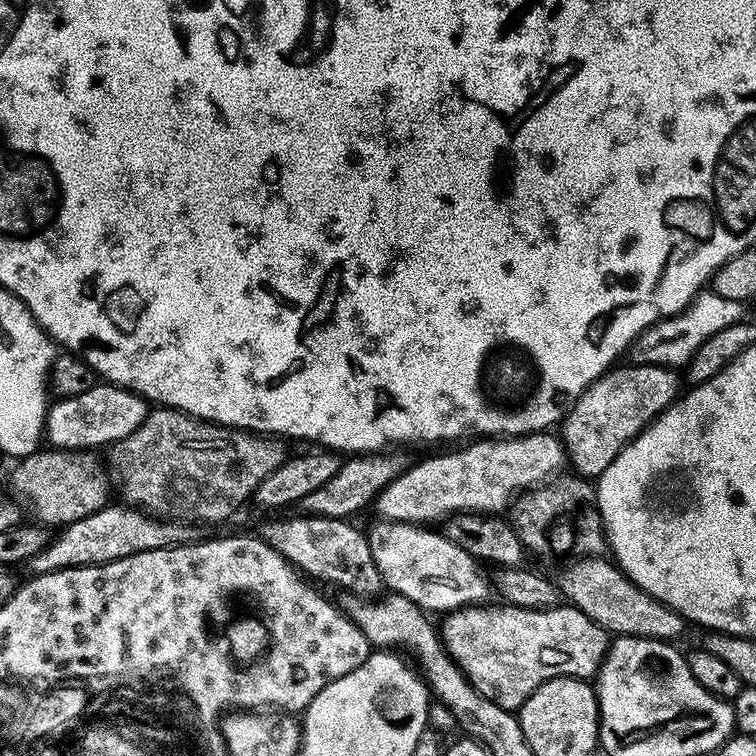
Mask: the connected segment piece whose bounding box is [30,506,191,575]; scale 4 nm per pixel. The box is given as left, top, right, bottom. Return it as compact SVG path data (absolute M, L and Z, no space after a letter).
M120 506L120 520L96 520L90 516L65 527L47 548L31 560L31 571L44 575L68 568L90 568L110 561L120 561L138 552L175 547L191 539L186 528L189 527L151 517L142 510Z

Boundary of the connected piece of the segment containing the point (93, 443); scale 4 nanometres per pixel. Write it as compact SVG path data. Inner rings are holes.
M100 382L84 394L61 399L49 407L46 440L53 449L107 449L132 434L146 420L149 411L149 401L143 396L131 392L128 388L118 388L115 384Z

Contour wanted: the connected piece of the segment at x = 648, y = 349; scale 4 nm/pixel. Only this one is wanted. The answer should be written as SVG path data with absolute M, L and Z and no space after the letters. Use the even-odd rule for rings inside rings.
M705 290L696 297L692 307L683 314L673 316L671 320L661 320L654 329L654 334L645 334L632 345L631 355L636 355L637 365L651 364L667 366L673 370L683 369L694 358L700 347L718 330L726 330L726 326L734 326L745 319L745 305L739 300L727 300Z

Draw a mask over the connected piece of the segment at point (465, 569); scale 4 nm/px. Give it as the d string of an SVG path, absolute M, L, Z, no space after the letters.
M380 520L371 530L368 530L374 560L382 574L383 583L395 595L406 597L425 613L444 612L451 614L461 608L485 605L489 600L492 582L482 570L483 565L447 535L440 535L436 530L415 524L398 523L396 521Z

